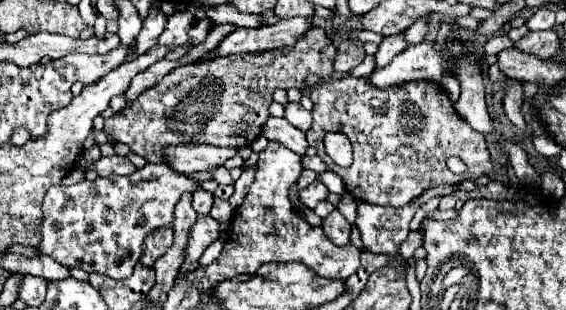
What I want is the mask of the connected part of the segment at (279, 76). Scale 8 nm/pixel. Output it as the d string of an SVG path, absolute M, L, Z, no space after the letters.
M313 27L303 39L299 39L299 43L295 43L295 47L239 55L237 59L219 57L215 61L197 61L193 65L177 67L157 85L143 91L131 105L115 113L111 119L105 119L103 131L113 135L117 143L125 143L149 163L161 159L159 147L163 147L163 143L243 147L259 137L259 131L269 117L269 105L273 103L271 95L275 89L303 87L305 77L311 73L329 79L333 75L333 61L333 43L323 29Z

